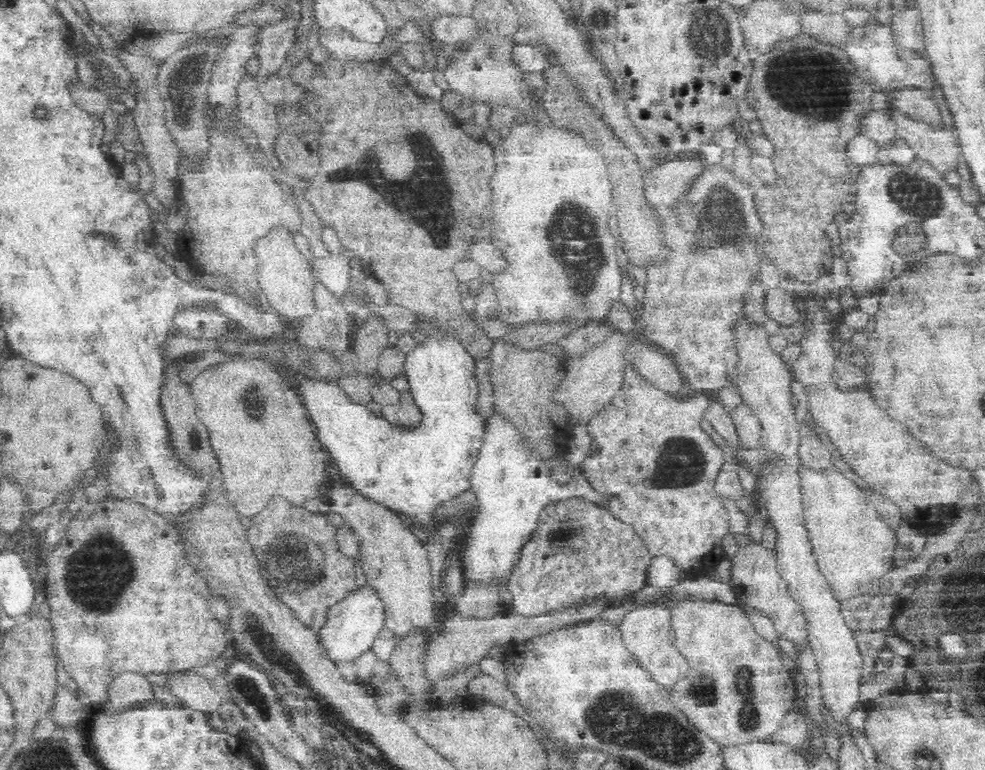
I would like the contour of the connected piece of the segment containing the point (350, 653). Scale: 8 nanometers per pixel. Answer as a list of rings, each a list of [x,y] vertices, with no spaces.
[[[364,586],[352,592],[352,596],[334,603],[327,612],[327,619],[321,626],[319,641],[326,650],[326,656],[336,664],[353,662],[370,649],[378,631],[384,626],[384,609],[376,593]]]

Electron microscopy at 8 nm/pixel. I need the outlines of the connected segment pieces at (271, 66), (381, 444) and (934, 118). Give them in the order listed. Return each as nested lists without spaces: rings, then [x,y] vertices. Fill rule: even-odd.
[[[292,17],[263,28],[259,36],[259,47],[254,56],[258,57],[258,74],[254,77],[261,85],[267,77],[278,73],[287,58],[287,52],[295,44],[298,21]]]
[[[428,333],[420,344],[416,343],[416,348],[412,348],[406,354],[403,368],[409,391],[422,413],[420,424],[413,429],[393,425],[381,414],[376,415],[364,405],[350,402],[336,380],[314,381],[296,376],[294,381],[314,426],[317,439],[336,462],[340,474],[349,478],[352,487],[364,492],[376,502],[398,514],[415,517],[424,526],[423,532],[426,533],[427,530],[436,528],[436,522],[433,522],[430,512],[440,502],[450,500],[469,489],[470,471],[483,445],[484,424],[482,417],[477,415],[474,408],[478,392],[475,362],[474,357],[456,335],[440,337]]]
[[[903,88],[889,95],[888,109],[898,109],[912,120],[941,127],[942,116],[931,91],[924,88]]]

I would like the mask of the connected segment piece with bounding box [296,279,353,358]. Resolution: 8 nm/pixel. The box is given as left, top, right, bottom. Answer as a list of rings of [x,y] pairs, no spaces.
[[[316,279],[314,288],[315,311],[312,316],[307,316],[298,322],[296,328],[296,340],[302,345],[308,345],[312,348],[322,348],[328,350],[330,354],[344,357],[347,350],[350,350],[352,339],[352,318],[344,309],[345,303],[339,296],[331,292],[320,280]]]

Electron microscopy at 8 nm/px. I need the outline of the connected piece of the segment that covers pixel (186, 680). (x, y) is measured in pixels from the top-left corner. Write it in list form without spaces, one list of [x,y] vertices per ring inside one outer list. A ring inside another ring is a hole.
[[[181,671],[180,676],[176,676],[176,674],[172,672],[170,672],[170,674],[172,674],[172,676],[167,680],[165,686],[169,692],[181,699],[185,707],[204,714],[219,711],[224,700],[220,698],[219,694],[215,691],[212,680],[208,680],[196,673],[190,673],[189,671]]]

